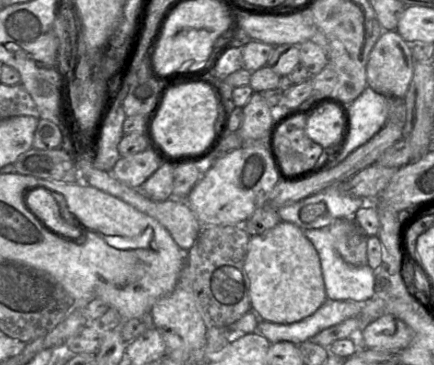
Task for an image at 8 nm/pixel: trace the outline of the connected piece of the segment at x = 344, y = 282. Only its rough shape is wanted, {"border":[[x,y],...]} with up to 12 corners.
{"border":[[329,227],[303,232],[319,255],[327,299],[366,302],[375,271],[345,262]]}

